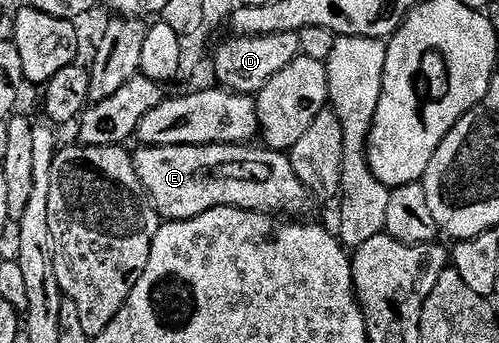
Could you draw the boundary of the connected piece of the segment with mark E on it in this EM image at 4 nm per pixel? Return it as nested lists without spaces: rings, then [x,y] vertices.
[[[246,143],[243,145],[151,145],[141,147],[133,153],[133,162],[135,163],[135,171],[139,175],[139,179],[143,183],[143,187],[149,193],[149,200],[153,202],[153,206],[157,208],[157,214],[165,221],[186,221],[187,219],[195,219],[199,215],[206,213],[208,209],[215,207],[235,207],[236,209],[246,209],[252,213],[268,213],[270,215],[284,215],[286,218],[293,219],[308,207],[311,202],[311,194],[303,183],[299,183],[299,175],[295,175],[295,167],[291,167],[291,159],[288,152],[270,149],[268,147],[260,147],[256,149],[256,144]]]

